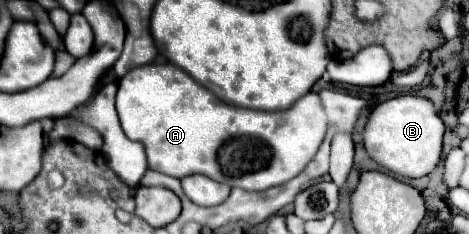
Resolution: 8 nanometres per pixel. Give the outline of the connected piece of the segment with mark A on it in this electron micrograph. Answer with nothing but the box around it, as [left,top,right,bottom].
[116,63,328,191]

